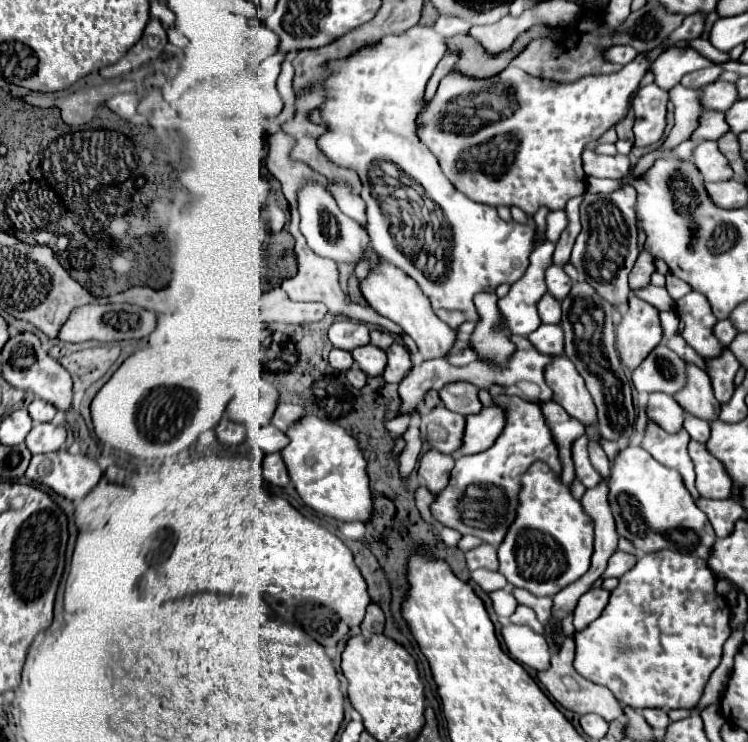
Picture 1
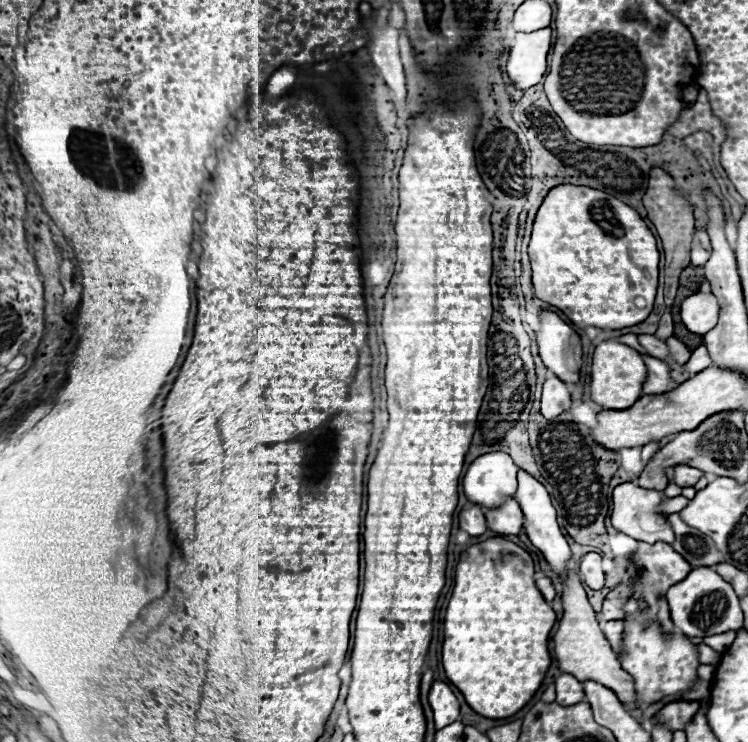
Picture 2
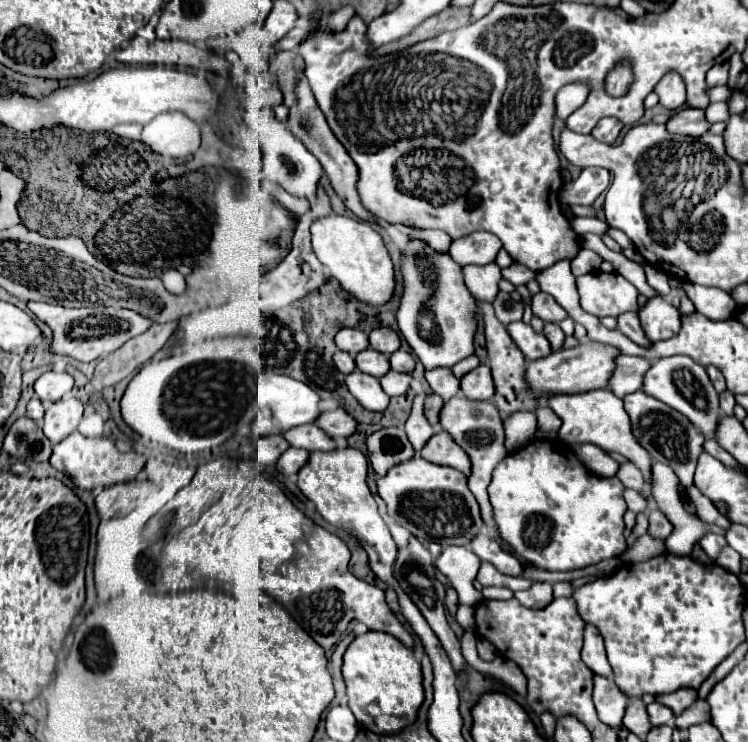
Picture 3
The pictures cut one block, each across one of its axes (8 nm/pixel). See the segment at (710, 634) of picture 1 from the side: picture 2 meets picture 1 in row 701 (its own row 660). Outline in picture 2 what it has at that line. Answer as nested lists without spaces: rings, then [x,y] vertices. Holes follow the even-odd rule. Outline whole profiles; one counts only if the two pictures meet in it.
[[[636,606],[632,614],[626,614],[624,624],[626,628],[620,640],[622,652],[616,652],[616,656],[622,664],[622,670],[626,670],[634,678],[636,708],[666,700],[682,700],[678,696],[690,692],[698,680],[698,646],[692,644],[684,634],[664,634],[660,622],[652,618],[650,606]]]

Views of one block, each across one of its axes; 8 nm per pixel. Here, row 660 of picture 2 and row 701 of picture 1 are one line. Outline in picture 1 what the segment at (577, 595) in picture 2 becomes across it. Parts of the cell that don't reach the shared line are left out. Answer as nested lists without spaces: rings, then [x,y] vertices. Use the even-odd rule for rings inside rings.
[[[564,638],[562,646],[552,654],[552,664],[548,670],[542,670],[538,672],[538,680],[546,686],[546,690],[552,694],[552,698],[556,702],[560,702],[566,710],[572,710],[576,714],[588,714],[588,712],[594,712],[594,714],[600,714],[602,718],[606,718],[608,722],[620,718],[624,714],[622,706],[618,704],[616,696],[612,692],[608,692],[608,688],[602,688],[600,684],[594,684],[586,678],[582,678],[574,666],[574,640],[572,638]]]

